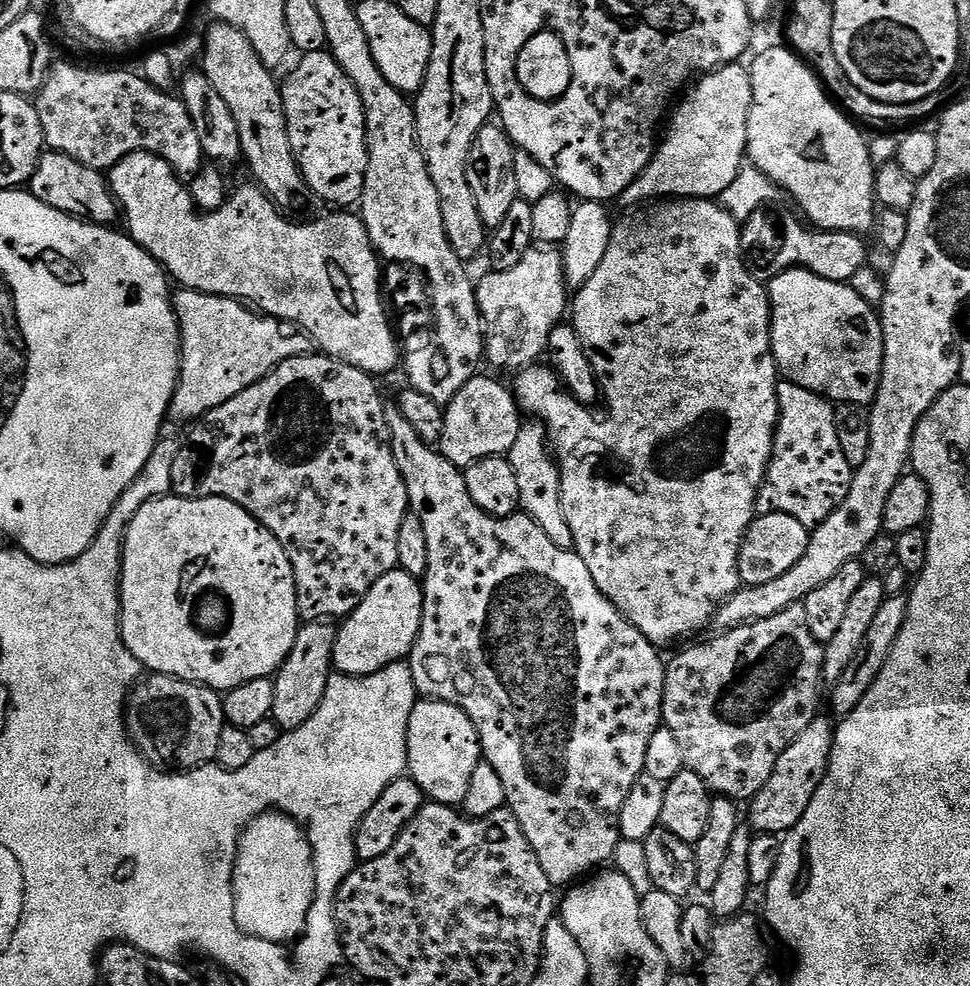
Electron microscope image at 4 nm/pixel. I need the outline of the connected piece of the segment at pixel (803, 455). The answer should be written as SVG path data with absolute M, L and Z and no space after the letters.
M787 382L780 384L778 394L780 421L772 461L764 475L764 485L760 487L758 508L761 513L790 514L790 518L798 518L802 526L815 530L846 502L854 469L842 450L836 408L825 397Z

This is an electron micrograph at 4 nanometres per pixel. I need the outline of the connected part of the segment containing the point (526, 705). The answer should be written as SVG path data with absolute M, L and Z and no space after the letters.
M389 407L387 413L394 462L398 462L398 470L402 470L402 478L406 482L408 491L408 503L411 511L422 522L422 530L426 530L426 542L430 549L430 562L426 574L422 577L424 586L422 626L412 647L412 653L406 661L414 674L414 686L421 697L450 702L472 719L476 732L480 735L483 759L494 766L494 770L498 770L498 776L502 778L502 786L506 790L507 807L518 818L534 854L538 854L538 860L542 862L542 870L546 870L546 878L550 878L554 886L575 885L593 870L607 865L622 838L620 834L622 806L626 806L626 798L630 798L630 790L634 782L638 782L638 778L645 775L644 767L650 742L656 731L662 727L664 719L665 657L660 657L661 649L650 643L616 609L615 604L604 597L602 590L598 590L586 562L582 562L580 555L574 550L559 548L554 542L550 542L546 530L542 530L542 526L538 526L538 522L534 522L534 518L530 518L527 514L498 517L483 512L474 502L474 498L470 498L470 490L466 490L463 471L451 464L433 445L427 444L418 434L418 430L414 430L414 426L406 420L399 407Z

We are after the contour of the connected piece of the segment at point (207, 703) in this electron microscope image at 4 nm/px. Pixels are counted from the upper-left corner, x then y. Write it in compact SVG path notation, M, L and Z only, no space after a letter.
M152 674L147 678L141 679L132 689L126 705L126 724L136 747L149 760L172 770L213 763L226 723L221 693L173 676Z

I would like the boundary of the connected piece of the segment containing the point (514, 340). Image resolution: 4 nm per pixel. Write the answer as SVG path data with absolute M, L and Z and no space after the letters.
M533 246L530 250L526 250L526 254L522 258L522 262L518 262L518 266L501 272L492 270L489 273L489 276L482 277L476 284L476 301L480 307L480 318L484 321L484 351L487 363L492 363L496 368L516 368L515 370L533 367L539 361L536 359L539 356L541 359L547 353L550 334L562 323L570 308L570 289L567 281L564 280L564 257L561 249L556 246Z

